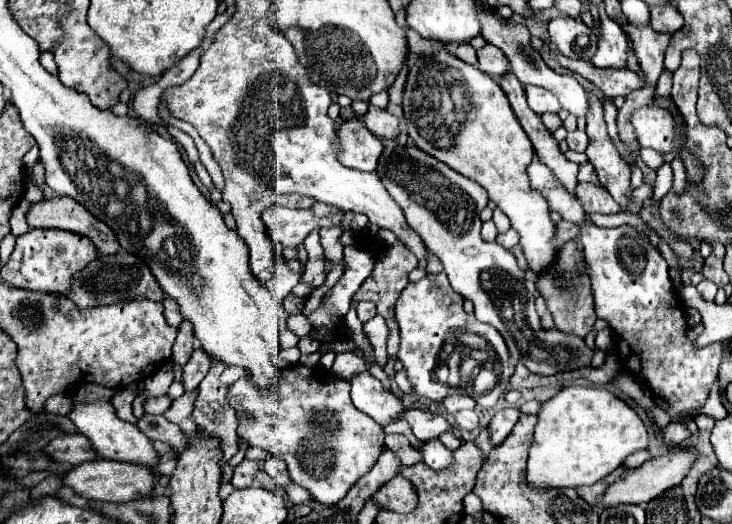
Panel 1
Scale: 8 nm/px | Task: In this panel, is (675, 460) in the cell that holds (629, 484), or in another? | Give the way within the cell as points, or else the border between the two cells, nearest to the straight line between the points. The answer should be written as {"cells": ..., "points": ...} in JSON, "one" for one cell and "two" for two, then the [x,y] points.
{"cells":"one","points":[[655,475]]}

